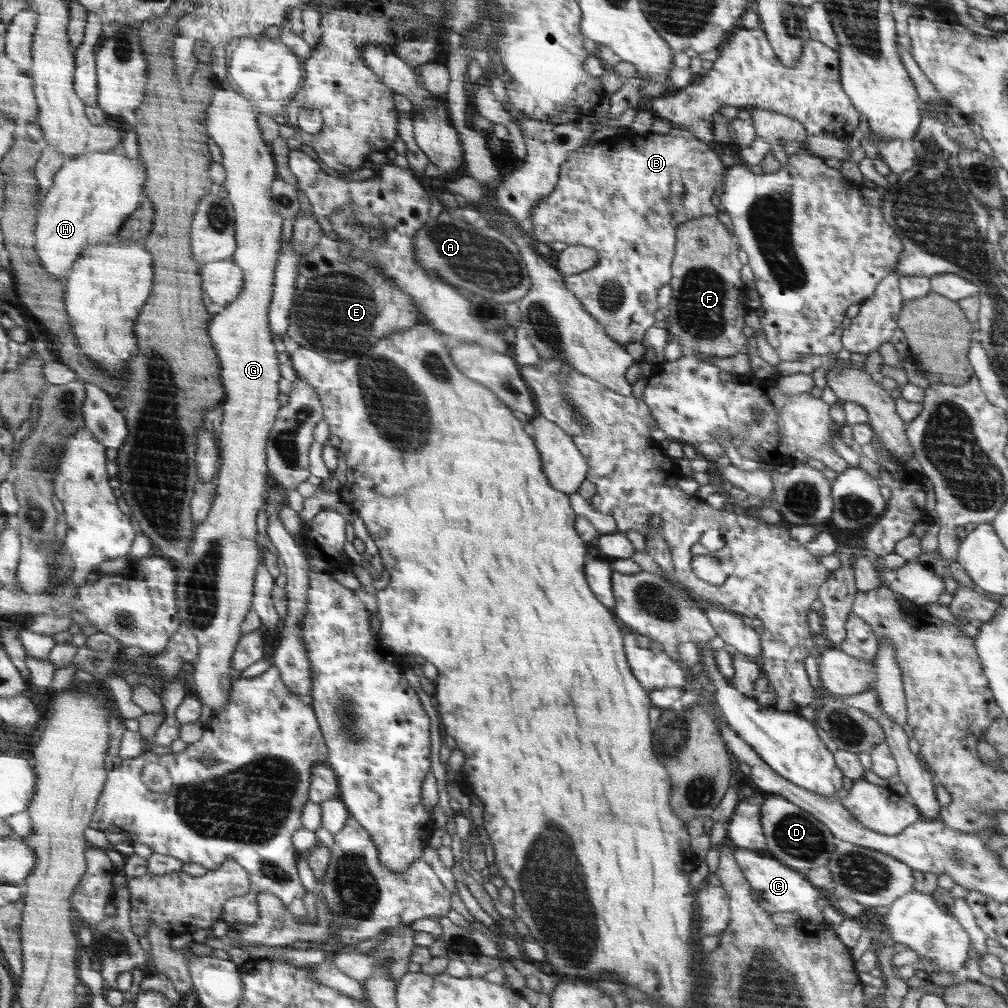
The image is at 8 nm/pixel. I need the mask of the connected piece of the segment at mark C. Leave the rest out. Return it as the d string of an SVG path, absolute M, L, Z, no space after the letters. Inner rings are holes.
M737 848L735 850L736 862L743 870L747 878L748 886L755 896L756 902L768 912L796 912L803 920L820 924L827 922L833 929L837 929L843 920L843 916L836 906L830 901L826 906L820 907L816 902L818 898L827 898L825 890L821 886L814 886L808 878L807 873L801 873L800 870L794 870L788 863L782 863L770 854L763 852L754 852L752 850Z

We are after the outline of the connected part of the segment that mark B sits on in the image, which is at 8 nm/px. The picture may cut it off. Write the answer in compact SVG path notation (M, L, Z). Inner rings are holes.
M674 128L661 135L652 131L631 134L626 130L624 134L608 136L594 146L576 149L562 163L556 188L544 200L540 200L536 208L532 208L525 226L539 242L560 241L567 245L584 245L598 252L598 265L565 277L567 288L580 300L584 310L588 310L588 314L600 322L604 332L614 342L638 342L644 338L646 330L654 326L654 312L660 308L656 302L658 290L670 283L676 228L696 218L718 216L712 196L716 188L724 184L724 172L726 168L720 156L690 131ZM672 180L682 182L685 188L682 195L671 194Z

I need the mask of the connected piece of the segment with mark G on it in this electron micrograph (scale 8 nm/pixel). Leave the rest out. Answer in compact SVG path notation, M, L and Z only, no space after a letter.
M228 80L220 82L220 87L218 91L214 94L214 102L212 107L209 110L209 122L207 123L207 128L209 129L209 134L218 142L222 147L224 152L224 162L228 170L228 180L224 184L228 191L228 196L232 199L234 207L236 207L236 254L232 258L236 262L236 266L244 272L244 286L242 291L240 291L240 296L236 297L231 305L225 307L225 309L216 314L216 320L212 322L212 338L216 343L216 348L219 351L221 361L224 365L224 382L227 387L227 398L224 402L225 408L225 418L223 420L222 428L219 430L220 440L222 447L224 448L223 459L221 470L219 470L219 475L217 478L219 484L219 496L217 497L216 503L214 504L213 510L209 518L204 522L199 524L199 528L196 534L195 544L192 545L192 552L190 552L190 557L186 560L177 563L179 570L179 612L183 618L186 626L190 627L190 630L194 631L198 635L201 651L199 657L194 663L194 670L192 671L192 677L196 681L196 686L200 690L200 696L202 696L203 703L210 707L215 715L218 712L224 712L230 702L232 702L232 692L234 692L234 658L236 654L236 646L239 644L242 637L242 627L241 624L246 620L246 615L250 613L250 608L253 606L254 602L254 578L256 578L256 572L258 572L258 564L260 564L260 552L256 550L256 514L258 510L265 506L266 498L266 476L268 476L267 464L267 454L266 448L268 448L268 437L271 434L272 425L274 425L274 420L276 420L276 412L279 412L280 403L278 403L279 391L279 380L280 380L280 370L278 370L278 358L276 358L276 350L274 350L274 342L272 342L272 332L270 327L270 306L272 300L272 286L275 286L275 266L278 265L280 256L280 228L282 228L282 217L278 211L278 207L275 206L273 196L271 194L271 186L274 184L274 178L276 178L276 166L274 166L274 158L266 146L266 141L262 139L262 132L260 131L258 120L258 113L255 110L255 107L252 106L252 102L241 96L232 86Z

